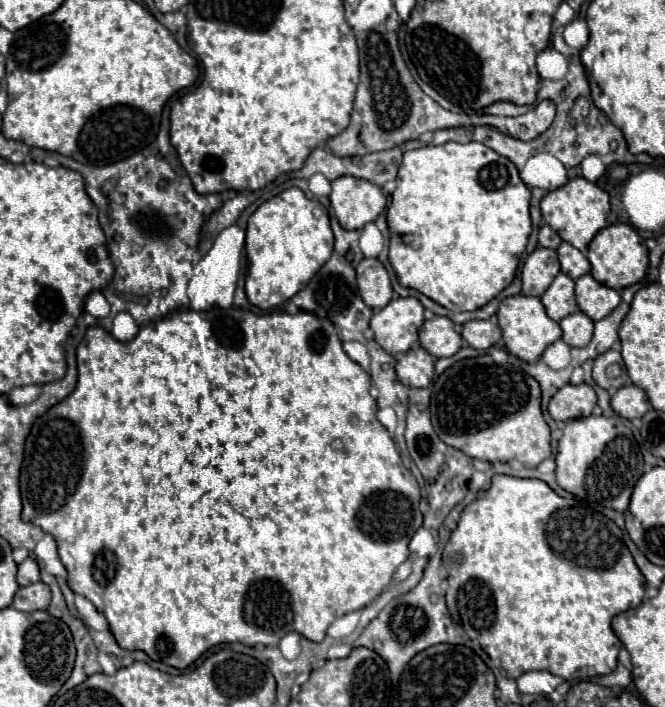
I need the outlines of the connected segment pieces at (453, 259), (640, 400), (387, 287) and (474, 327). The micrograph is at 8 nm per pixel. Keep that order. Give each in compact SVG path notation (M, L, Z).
M475 141L427 145L403 155L395 183L391 207L387 209L391 231L389 263L401 287L417 289L449 311L475 311L511 285L519 267L519 257L525 253L531 235L531 191L507 157Z
M623 385L611 397L611 407L621 417L633 421L635 417L643 417L649 411L649 401L643 389L635 385Z
M363 259L357 265L359 293L371 309L383 309L393 295L389 273L379 259Z
M467 321L461 329L461 335L473 349L489 349L497 345L501 331L491 321Z

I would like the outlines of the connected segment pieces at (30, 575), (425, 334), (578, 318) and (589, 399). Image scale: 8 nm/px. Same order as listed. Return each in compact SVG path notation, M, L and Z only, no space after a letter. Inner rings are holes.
M27 557L21 565L19 565L19 573L17 573L17 583L19 585L31 585L39 581L39 565L35 559Z
M433 317L419 329L421 347L433 357L451 357L461 349L461 335L449 317Z
M581 311L571 313L565 319L561 319L559 325L563 329L563 341L567 345L571 345L571 347L585 347L591 341L593 321L585 313L581 313Z
M587 383L565 385L549 401L549 415L555 421L569 421L575 417L589 417L597 403L593 387Z

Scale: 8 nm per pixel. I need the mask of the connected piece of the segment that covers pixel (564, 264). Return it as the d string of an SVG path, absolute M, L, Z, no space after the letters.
M561 243L561 247L557 249L557 255L559 255L561 271L571 279L579 279L581 275L587 275L591 269L591 263L587 261L587 257L569 243Z

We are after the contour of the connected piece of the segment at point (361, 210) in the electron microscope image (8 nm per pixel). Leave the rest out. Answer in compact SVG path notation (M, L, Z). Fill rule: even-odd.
M339 177L331 183L333 191L329 195L331 207L343 229L361 229L363 225L375 221L387 205L385 195L373 183L365 179Z

